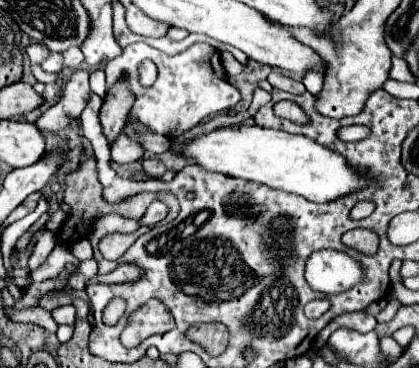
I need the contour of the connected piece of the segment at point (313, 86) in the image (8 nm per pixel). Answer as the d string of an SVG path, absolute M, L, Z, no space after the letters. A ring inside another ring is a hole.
M307 72L307 76L303 78L303 84L305 84L307 92L317 96L321 92L321 88L323 88L323 76L319 72Z

